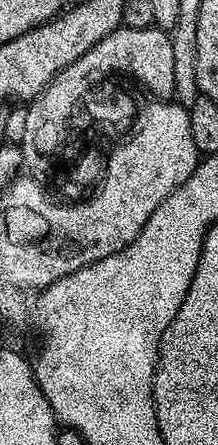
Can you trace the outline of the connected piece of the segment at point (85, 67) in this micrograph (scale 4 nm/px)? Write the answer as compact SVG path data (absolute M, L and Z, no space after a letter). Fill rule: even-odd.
M121 27L115 29L106 39L94 43L82 59L74 59L70 67L66 67L37 97L27 102L26 131L22 131L20 141L28 141L32 133L40 137L44 129L40 125L52 125L52 121L64 121L64 113L68 113L68 105L72 105L72 97L80 97L80 89L88 85L88 77L96 73L96 69L136 69L136 77L140 81L148 81L147 92L156 99L168 99L174 94L174 47L172 38L165 30L155 27Z

